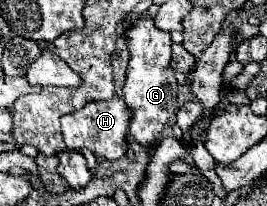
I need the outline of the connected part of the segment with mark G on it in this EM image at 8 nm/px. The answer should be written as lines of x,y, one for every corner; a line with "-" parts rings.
153,17
139,19
133,27
125,31
127,37
127,51
131,55
127,67
127,79
123,87
123,99
131,109
129,131
127,131
127,157
133,161
133,151
129,141
139,143
141,147
155,147
157,139
161,137
167,121
175,115
177,109
177,81
175,71
171,69
171,37
165,31
155,27

